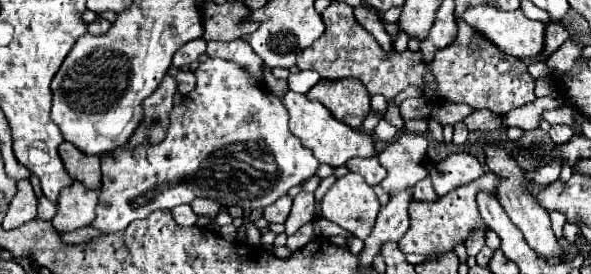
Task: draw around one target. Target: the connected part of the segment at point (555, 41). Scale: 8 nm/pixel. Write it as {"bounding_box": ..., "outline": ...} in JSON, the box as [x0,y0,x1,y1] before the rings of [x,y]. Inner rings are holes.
{"bounding_box":[539,22,569,58],"outline":[[[551,22],[547,26],[547,40],[543,42],[543,52],[539,54],[541,58],[549,58],[565,40],[569,38],[569,32],[563,24],[557,24],[557,22]]]}

